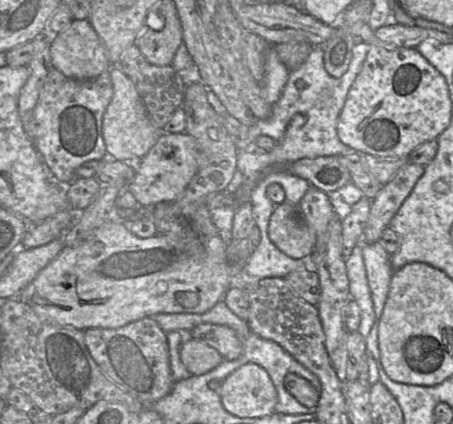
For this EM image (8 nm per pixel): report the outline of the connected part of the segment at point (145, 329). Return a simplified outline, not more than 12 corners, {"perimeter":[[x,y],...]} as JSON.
{"perimeter":[[153,318],[87,329],[107,377],[140,402],[175,381],[167,336]]}

